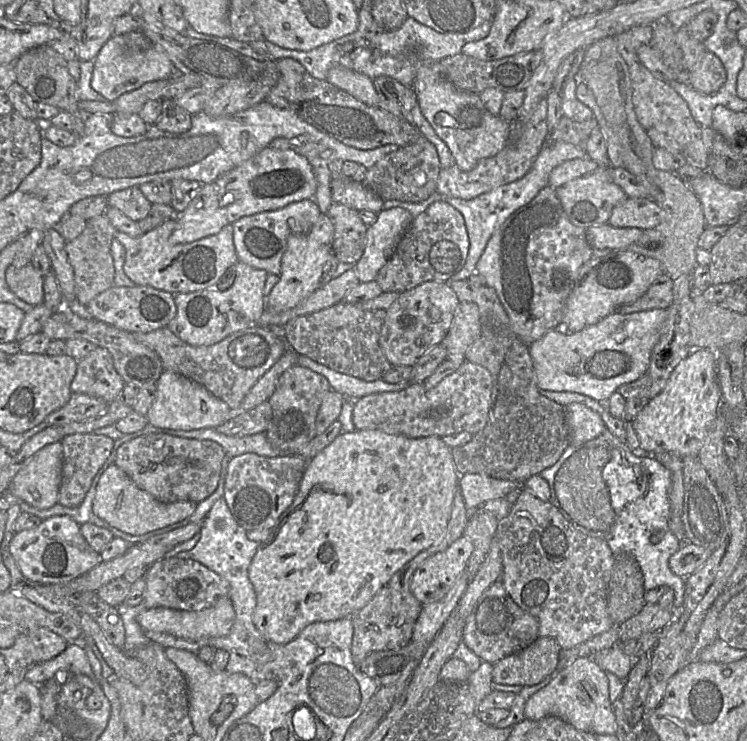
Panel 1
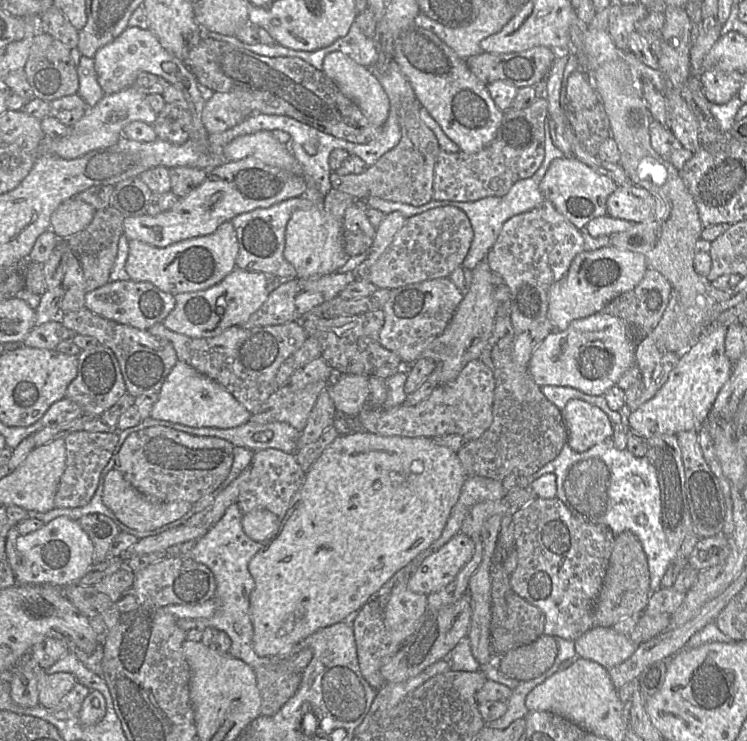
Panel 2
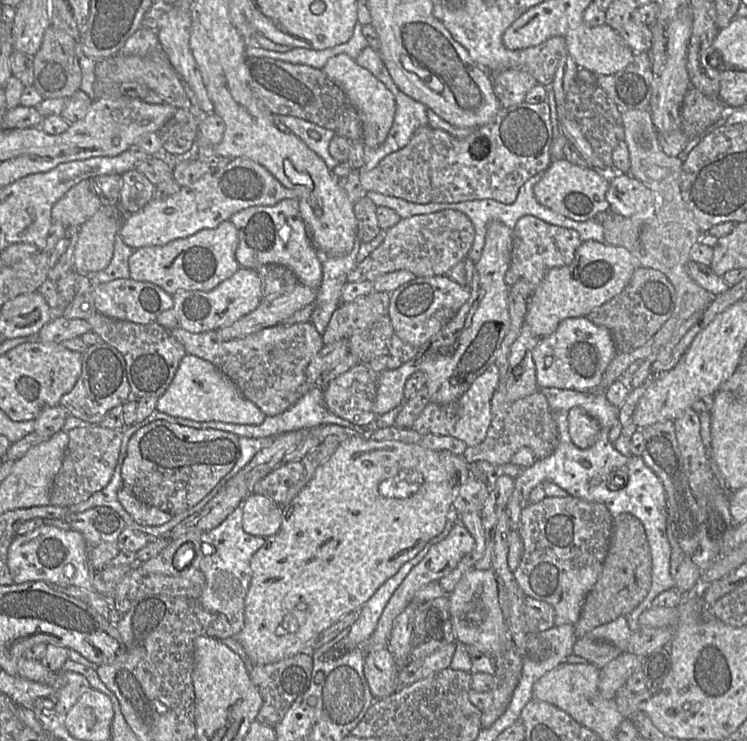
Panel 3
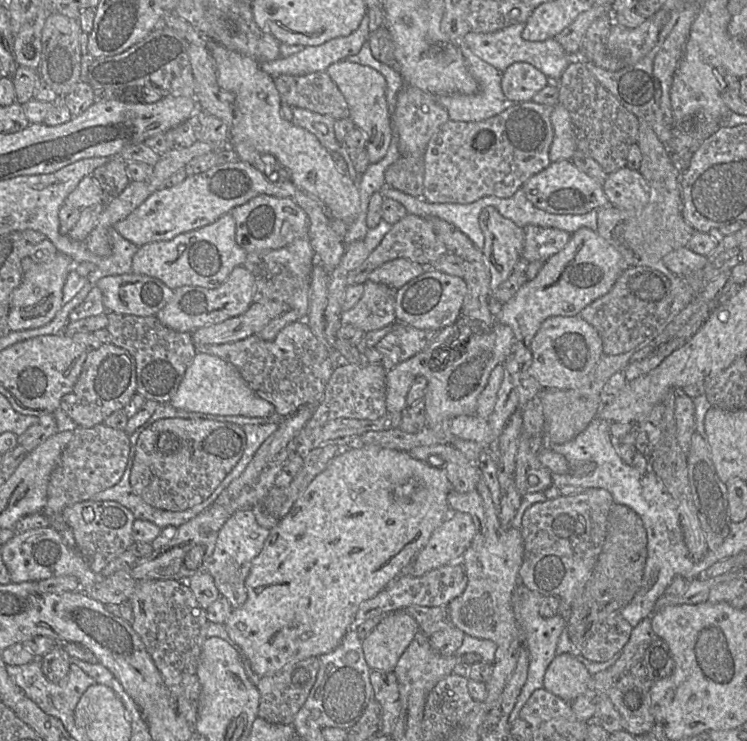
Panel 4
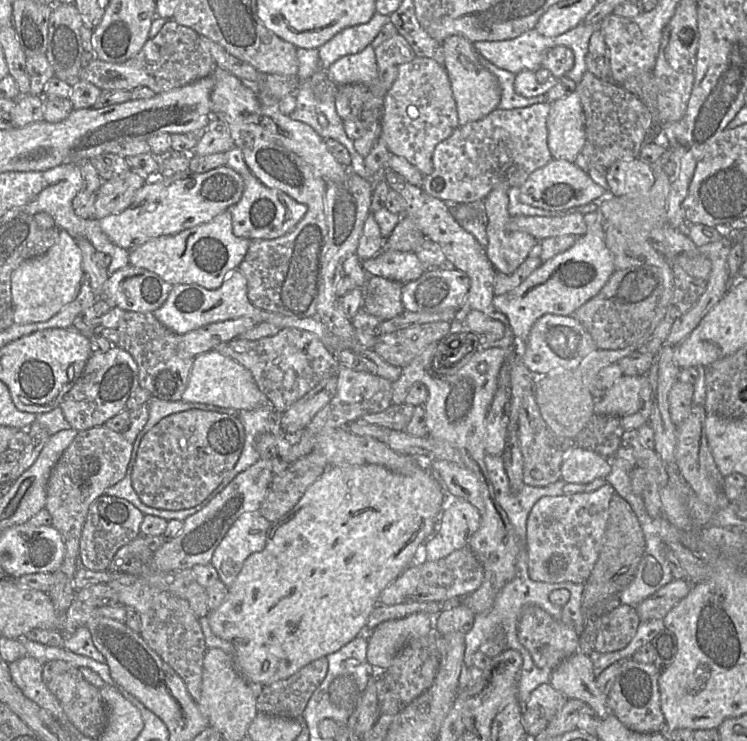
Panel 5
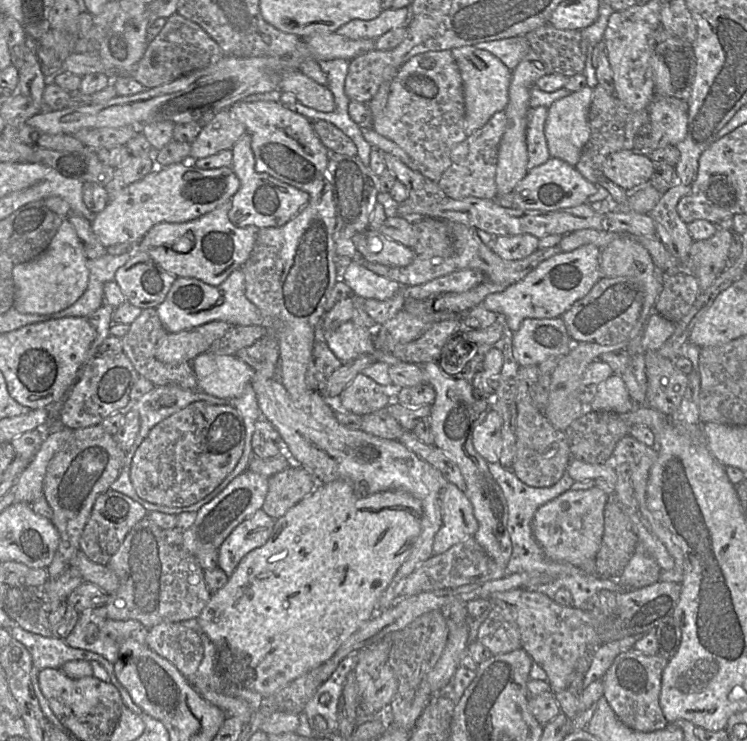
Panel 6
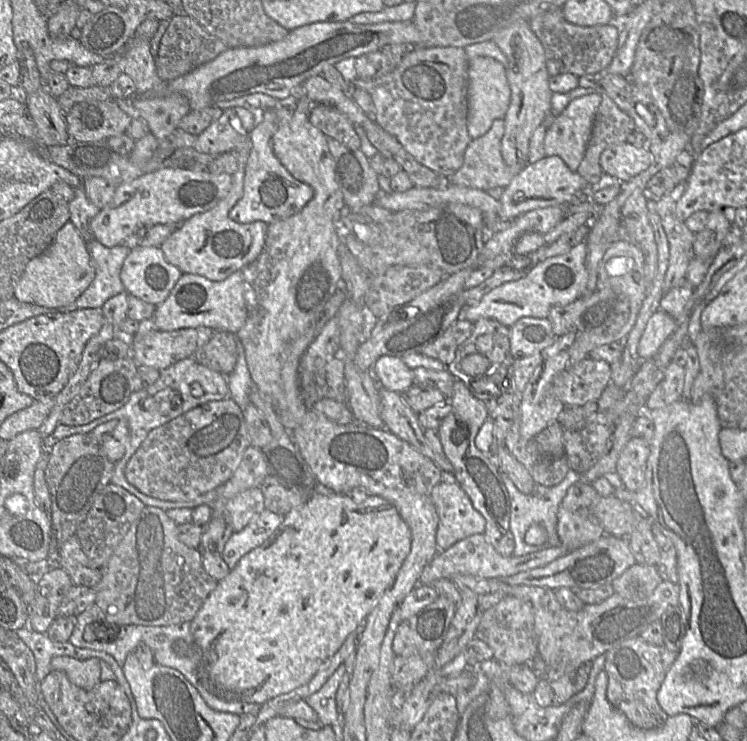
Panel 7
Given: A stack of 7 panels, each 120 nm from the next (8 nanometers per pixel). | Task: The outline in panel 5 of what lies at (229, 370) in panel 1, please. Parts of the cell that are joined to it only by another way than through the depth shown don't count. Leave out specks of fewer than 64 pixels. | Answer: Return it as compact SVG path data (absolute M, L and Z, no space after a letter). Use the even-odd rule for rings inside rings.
M295 327L281 329L273 336L258 340L236 338L215 346L213 350L248 369L278 414L287 411L324 379L335 376L340 368L333 353L314 333Z

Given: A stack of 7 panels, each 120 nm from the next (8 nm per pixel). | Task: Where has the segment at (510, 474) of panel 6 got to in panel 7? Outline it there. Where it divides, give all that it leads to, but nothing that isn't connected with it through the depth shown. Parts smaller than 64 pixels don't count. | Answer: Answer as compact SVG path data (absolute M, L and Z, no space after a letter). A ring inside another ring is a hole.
M570 468L564 479L559 484L552 487L535 485L535 491L532 494L522 493L507 476L507 474L505 474L503 471L500 471L500 476L508 491L510 498L509 529L513 535L515 543L512 555L523 556L532 552L537 552L549 546L558 545L559 541L557 537L556 527L557 511L559 505L564 499L568 488L574 483L580 481L582 479L582 476ZM532 524L540 524L546 529L548 535L546 544L542 546L534 546L529 545L525 542L525 534Z

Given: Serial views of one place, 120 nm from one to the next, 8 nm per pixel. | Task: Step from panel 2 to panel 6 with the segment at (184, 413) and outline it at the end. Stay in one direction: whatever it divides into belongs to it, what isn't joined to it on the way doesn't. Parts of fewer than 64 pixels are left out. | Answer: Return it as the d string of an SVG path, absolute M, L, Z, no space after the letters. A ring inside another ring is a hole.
M208 351L193 359L192 368L199 391L225 399L241 396L255 373L234 355L216 355Z

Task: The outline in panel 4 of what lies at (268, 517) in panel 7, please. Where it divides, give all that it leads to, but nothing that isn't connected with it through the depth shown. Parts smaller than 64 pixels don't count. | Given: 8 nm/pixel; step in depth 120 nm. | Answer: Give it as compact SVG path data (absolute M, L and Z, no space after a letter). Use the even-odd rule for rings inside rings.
M242 509L233 513L218 533L207 572L213 577L219 594L224 596L232 609L241 607L247 599L245 580L252 560L261 552L269 530L260 526L252 509Z

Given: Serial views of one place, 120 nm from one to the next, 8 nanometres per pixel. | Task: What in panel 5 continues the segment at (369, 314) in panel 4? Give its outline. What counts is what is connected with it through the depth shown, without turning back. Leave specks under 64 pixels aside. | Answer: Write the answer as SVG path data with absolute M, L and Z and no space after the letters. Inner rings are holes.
M370 276L364 287L365 295L361 309L382 321L398 316L404 311L401 299L402 285L380 276Z

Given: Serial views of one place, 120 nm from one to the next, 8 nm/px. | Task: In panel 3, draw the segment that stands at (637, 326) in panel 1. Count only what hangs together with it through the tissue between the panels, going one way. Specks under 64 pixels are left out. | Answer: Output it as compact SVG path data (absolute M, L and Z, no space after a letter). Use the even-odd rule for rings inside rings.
M587 317L563 319L549 336L540 338L532 351L539 388L564 388L593 392L613 356L617 353L610 331Z

